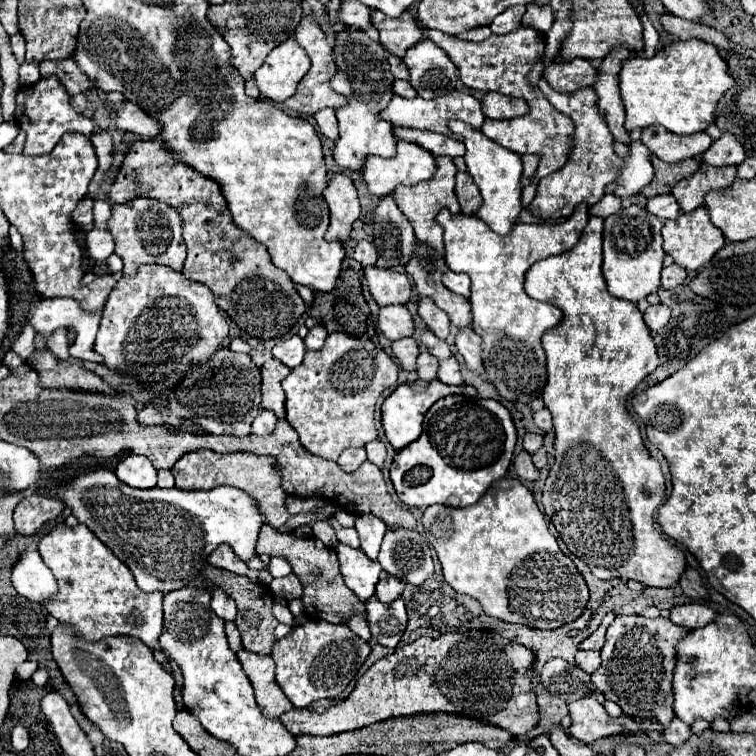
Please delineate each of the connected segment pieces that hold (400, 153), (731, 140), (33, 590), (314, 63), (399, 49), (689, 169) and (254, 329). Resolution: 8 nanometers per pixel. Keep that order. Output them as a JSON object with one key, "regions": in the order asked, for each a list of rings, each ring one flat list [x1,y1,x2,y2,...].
{"regions":[[[399,141,397,155,393,159,367,157,363,181,367,183,371,195,387,197,393,195,397,185,417,185,421,181,429,181,435,169,435,157,429,151,419,145]],[[723,133,717,141,713,141,713,145,701,155,703,163,707,165,715,165,715,167,723,167,723,165,739,165,745,159,745,149,741,147,741,143,731,135,731,133]],[[23,551,11,569,11,583,15,591,29,601,45,605,57,593,57,581,37,551]],[[305,17,305,19,299,23,299,27,295,29,295,39,297,39,297,43,307,51,307,55,309,55,309,59,311,59,311,69,309,69,309,73,301,79,301,83,297,85,295,95,285,101,285,105,287,105,291,111,299,113,301,117,311,117,311,115,315,115,317,111,327,109,327,107,339,109,339,107,347,105,347,99,331,89,331,79,333,79,335,73,337,73,337,65,335,65,335,61,333,61,333,47,329,45,327,35,321,31,319,23]],[[373,11,371,19,373,27,381,35,381,45,397,57,403,57,407,49,423,41,423,29,417,25,417,19,413,17,411,11,405,11,397,19,385,17,385,13,381,11]],[[651,157,651,163,655,167,655,177,653,181,641,191,643,197,657,197,657,195,667,195,671,193,673,185,677,185,681,179,693,175,697,169,699,169,699,161,697,159,687,159,687,161,681,161,677,165,669,165,665,161,661,161,659,157]],[[159,137,131,145,107,197,111,203,129,203,133,197,151,197,173,207,181,215,183,239,187,243,187,261,181,275,209,287,217,307,221,307,247,335,257,339,283,337,307,311,295,283,285,271,273,267,267,249,233,225,233,217,217,181,179,161]]]}

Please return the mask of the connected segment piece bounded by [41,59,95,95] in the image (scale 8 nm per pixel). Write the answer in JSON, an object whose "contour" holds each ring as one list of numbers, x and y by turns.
{"contour":[[57,59,57,61,41,61,41,75,57,75,61,83,67,87,69,95,85,93,95,89,95,83,81,71,81,67,75,65,73,59]]}

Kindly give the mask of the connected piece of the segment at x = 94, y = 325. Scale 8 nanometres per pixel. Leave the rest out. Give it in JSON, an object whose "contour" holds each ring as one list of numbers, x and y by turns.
{"contour":[[53,297,53,299,43,299,39,301,33,317,31,317,31,325,37,331,35,335,35,347,37,349,45,349,45,339,47,339,47,331,55,331,59,327,71,327,75,331,75,341,70,347,70,356,81,359,83,361,90,361,95,363,102,363,103,358,95,349,95,335,101,321,101,309,97,311,85,311,75,299,71,297]]}

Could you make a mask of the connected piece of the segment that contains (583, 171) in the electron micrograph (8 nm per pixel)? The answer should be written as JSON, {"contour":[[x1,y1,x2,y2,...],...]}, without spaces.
{"contour":[[543,75,539,79,539,89,547,95,547,99,557,111,569,115,575,121,575,143,565,167,539,181,529,211,541,219,561,219,569,217,577,203,601,201,601,197,605,195,605,187,617,179,623,159,617,157,613,151,615,139,609,133,609,127,605,125,605,117,601,117,601,111,597,109,597,95,593,93,593,89,581,89,569,95,561,95,551,89,551,85,545,81]]}

